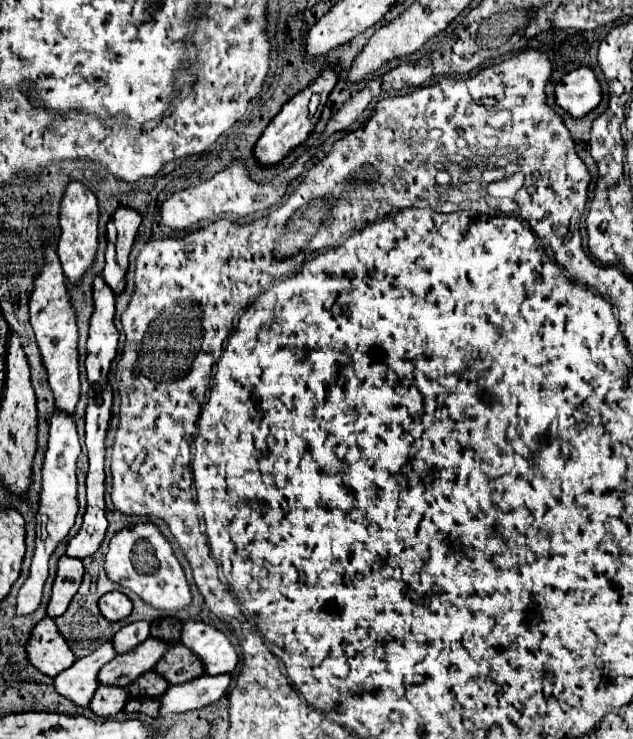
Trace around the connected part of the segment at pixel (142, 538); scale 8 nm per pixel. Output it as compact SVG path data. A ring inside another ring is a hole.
M136 524L120 530L110 540L110 550L104 560L106 576L138 594L146 604L160 610L182 610L192 602L192 594L180 562L174 556L170 542L154 524Z

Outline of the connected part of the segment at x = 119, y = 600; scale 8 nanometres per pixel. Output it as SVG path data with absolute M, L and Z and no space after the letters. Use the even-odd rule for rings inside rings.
M108 592L98 600L98 608L106 620L116 622L116 620L124 620L126 616L130 616L132 602L122 592Z

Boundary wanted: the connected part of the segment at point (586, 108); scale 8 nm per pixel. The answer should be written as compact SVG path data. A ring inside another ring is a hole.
M590 68L572 70L556 84L556 102L574 118L586 116L600 104L600 100L602 88Z

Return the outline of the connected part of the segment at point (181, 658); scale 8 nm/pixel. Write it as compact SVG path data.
M178 642L166 650L166 654L154 666L154 672L158 672L170 684L184 684L200 678L204 674L204 668L196 654Z

